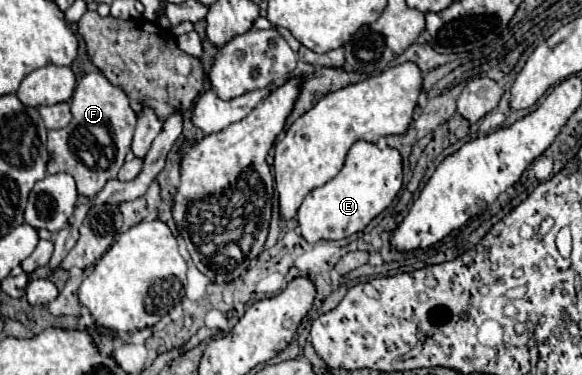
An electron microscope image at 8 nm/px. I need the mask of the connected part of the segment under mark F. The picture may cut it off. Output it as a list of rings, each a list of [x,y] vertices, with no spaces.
[[[90,73],[78,83],[70,101],[72,121],[64,129],[48,131],[48,173],[68,173],[74,177],[78,193],[94,197],[110,179],[116,179],[124,157],[130,151],[136,113],[122,89],[114,87],[102,73]]]

